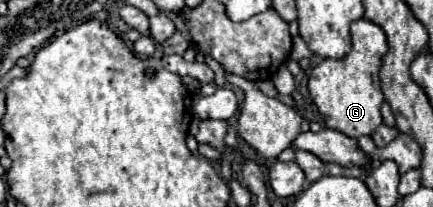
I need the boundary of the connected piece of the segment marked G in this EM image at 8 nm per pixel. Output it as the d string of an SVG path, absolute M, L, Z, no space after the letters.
M366 18L356 20L350 26L350 34L352 34L352 52L342 60L328 58L320 62L310 72L308 92L328 128L334 128L358 140L360 136L372 136L374 130L382 124L380 106L384 102L384 94L380 90L378 70L380 60L388 50L388 42L384 30L380 30L380 26L368 22Z

